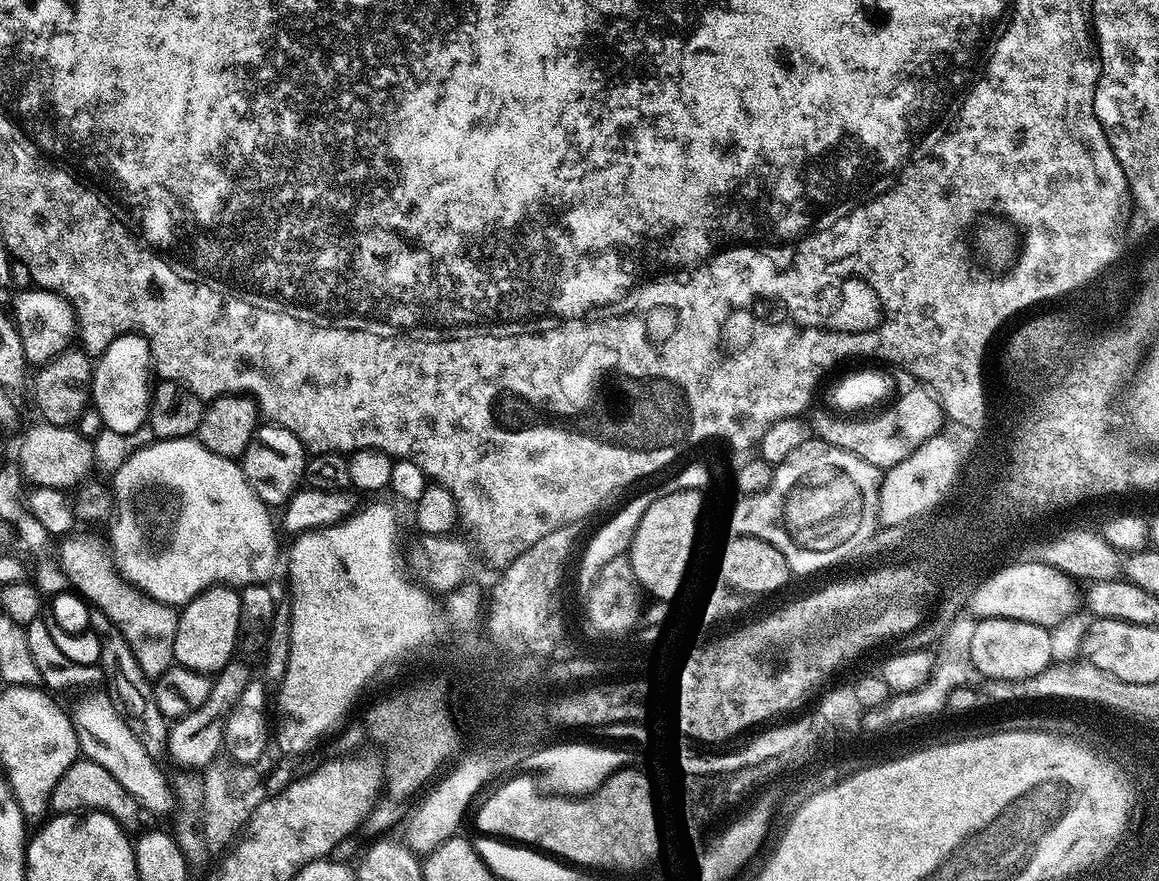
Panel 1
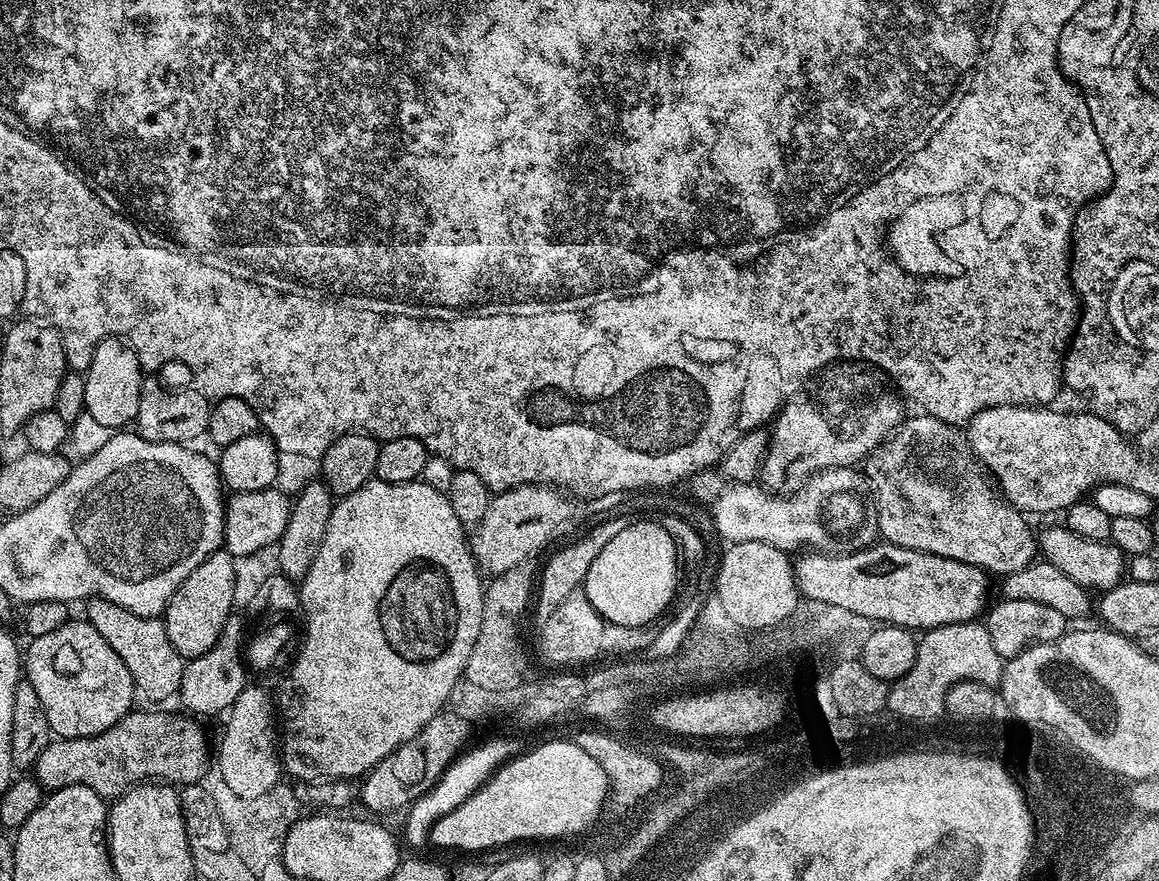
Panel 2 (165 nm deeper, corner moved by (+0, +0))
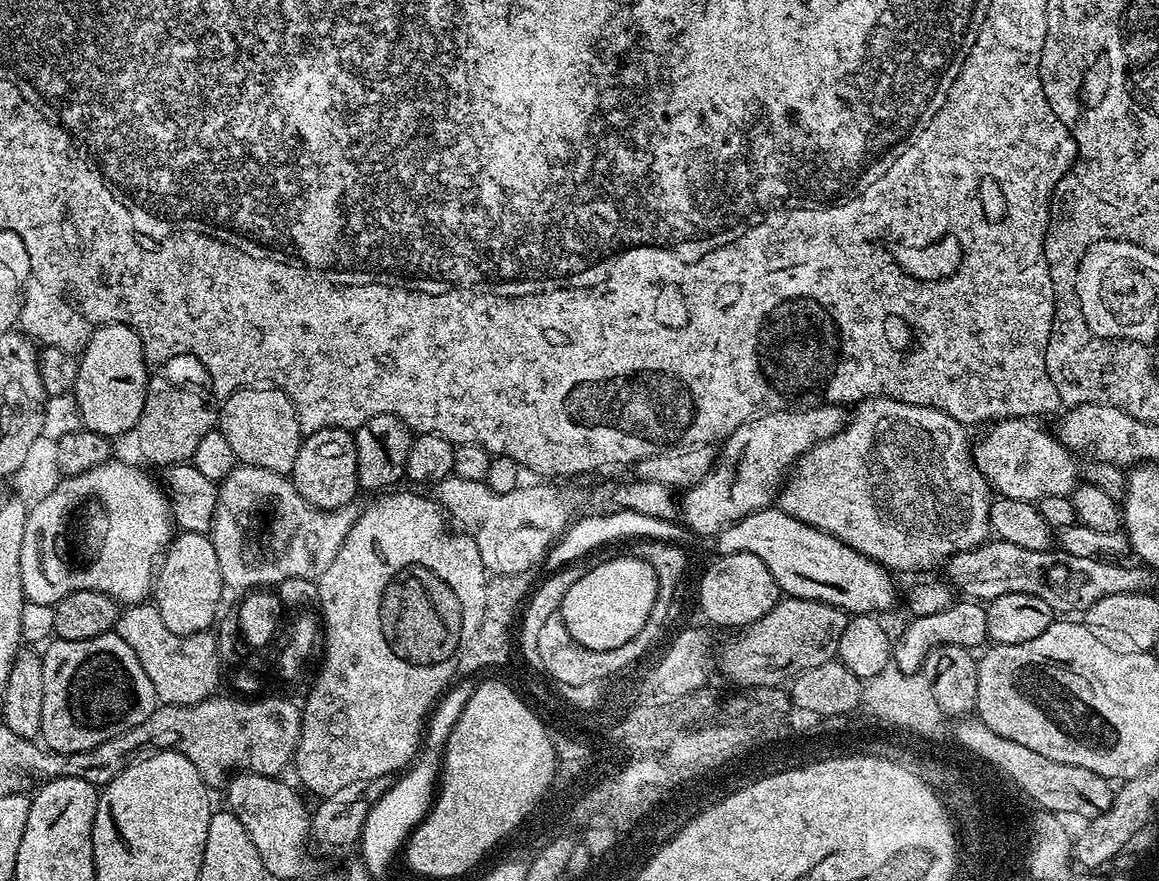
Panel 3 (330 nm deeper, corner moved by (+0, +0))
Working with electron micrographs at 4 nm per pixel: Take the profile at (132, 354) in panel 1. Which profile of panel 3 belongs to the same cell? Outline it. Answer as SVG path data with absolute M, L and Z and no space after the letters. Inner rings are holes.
M101 324L88 345L79 353L74 395L80 411L80 423L87 431L109 438L135 429L144 405L150 372L146 367L140 334L131 324Z

